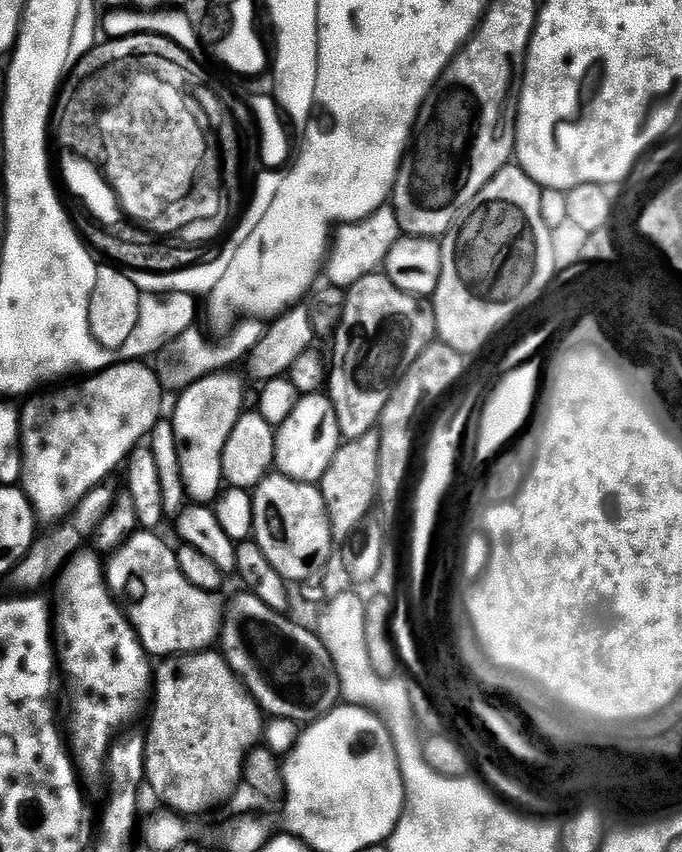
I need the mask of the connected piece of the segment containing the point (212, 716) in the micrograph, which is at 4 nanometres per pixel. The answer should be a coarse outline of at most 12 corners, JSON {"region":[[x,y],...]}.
{"region":[[216,650],[161,659],[144,779],[188,818],[241,787],[260,705]]}

